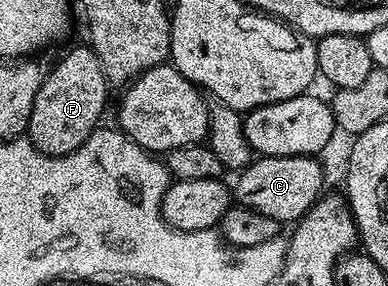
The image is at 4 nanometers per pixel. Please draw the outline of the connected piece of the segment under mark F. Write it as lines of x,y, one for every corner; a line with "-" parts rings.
91,46
72,47
45,74
42,85
38,89
38,97
34,97
34,109
30,109
30,121
26,138
42,153
47,155
69,155
74,153
101,126
100,118
104,115
104,106
108,103
110,84
104,76
102,61
92,52

